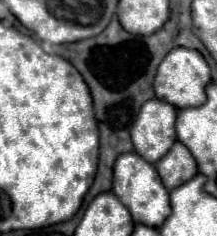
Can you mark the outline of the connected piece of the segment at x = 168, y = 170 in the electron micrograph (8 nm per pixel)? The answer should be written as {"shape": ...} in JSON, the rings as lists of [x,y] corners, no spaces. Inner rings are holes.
{"shape":[[[175,141],[169,153],[155,163],[155,169],[159,171],[159,177],[163,179],[163,185],[167,189],[175,189],[187,179],[191,179],[197,173],[197,163],[193,155],[183,147],[183,143]]]}

